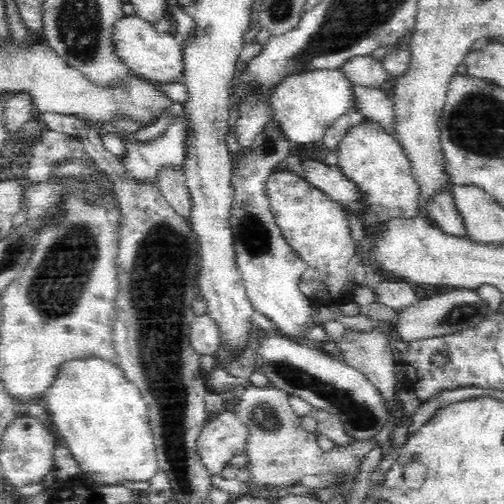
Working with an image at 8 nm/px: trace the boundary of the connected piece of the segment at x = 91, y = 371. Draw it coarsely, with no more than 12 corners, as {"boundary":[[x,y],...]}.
{"boundary":[[116,362],[60,366],[42,402],[96,482],[160,471],[146,401]]}

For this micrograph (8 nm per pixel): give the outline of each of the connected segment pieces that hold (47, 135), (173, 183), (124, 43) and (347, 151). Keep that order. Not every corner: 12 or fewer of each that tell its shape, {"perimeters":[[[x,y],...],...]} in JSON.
{"perimeters":[[[48,130],[29,149],[26,182],[42,182],[59,161],[86,153],[82,141]],[[162,169],[157,185],[170,207],[191,216],[191,194],[183,171]],[[125,16],[112,34],[132,75],[182,83],[177,36]],[[379,123],[350,126],[340,170],[368,216],[418,216],[402,144]]]}

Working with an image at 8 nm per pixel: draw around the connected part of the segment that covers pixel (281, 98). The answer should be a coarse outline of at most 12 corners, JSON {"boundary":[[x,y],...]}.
{"boundary":[[341,69],[292,73],[269,103],[285,137],[320,141],[354,106]]}

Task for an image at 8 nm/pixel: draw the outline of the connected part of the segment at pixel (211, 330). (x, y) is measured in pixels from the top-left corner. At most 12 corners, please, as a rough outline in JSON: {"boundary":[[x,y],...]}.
{"boundary":[[206,313],[195,317],[190,340],[195,352],[216,356],[221,335]]}

